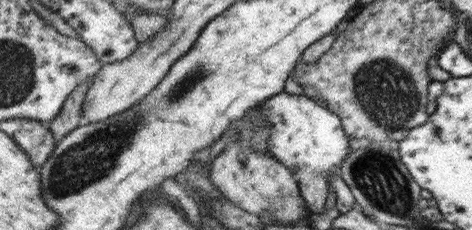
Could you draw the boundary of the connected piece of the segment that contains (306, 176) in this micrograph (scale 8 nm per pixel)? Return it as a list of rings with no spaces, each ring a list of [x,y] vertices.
[[[285,91],[261,103],[259,110],[270,128],[270,137],[268,138],[270,153],[277,161],[285,164],[289,170],[297,169],[295,180],[299,183],[301,198],[306,200],[307,208],[313,213],[321,213],[329,193],[327,172],[333,172],[349,156],[349,136],[341,130],[340,115],[333,114],[328,107],[318,105],[313,97],[307,97],[305,94],[299,97],[299,95],[291,95]]]

